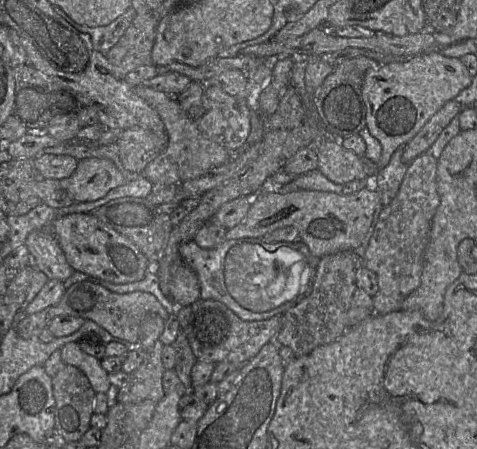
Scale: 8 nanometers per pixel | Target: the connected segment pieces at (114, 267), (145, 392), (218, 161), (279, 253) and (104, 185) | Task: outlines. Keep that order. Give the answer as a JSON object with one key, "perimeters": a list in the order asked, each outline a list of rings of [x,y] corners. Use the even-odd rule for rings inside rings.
{"perimeters":[[[[92,213],[58,216],[51,223],[51,232],[75,271],[114,284],[126,284],[142,280],[150,269],[151,263],[133,242]]],[[[159,338],[151,348],[145,350],[141,365],[129,374],[127,384],[119,388],[118,403],[137,404],[145,400],[159,402],[165,396],[162,383],[166,370],[162,363],[163,347]]],[[[147,85],[134,87],[135,93],[154,108],[165,125],[169,137],[167,148],[154,158],[144,169],[142,175],[153,184],[170,184],[197,177],[231,159],[231,151],[206,138],[192,120],[179,106],[177,98]]],[[[262,238],[226,239],[212,249],[200,247],[195,240],[181,244],[179,253],[182,261],[197,274],[200,282],[200,299],[212,299],[225,304],[240,319],[258,321],[282,315],[297,301],[306,295],[314,281],[316,269],[321,257],[314,256],[303,243],[299,242],[265,242]],[[298,251],[301,260],[290,256],[290,252]]],[[[85,158],[78,162],[71,176],[59,182],[75,203],[81,203],[104,197],[110,190],[124,185],[125,178],[111,160]]]]}

